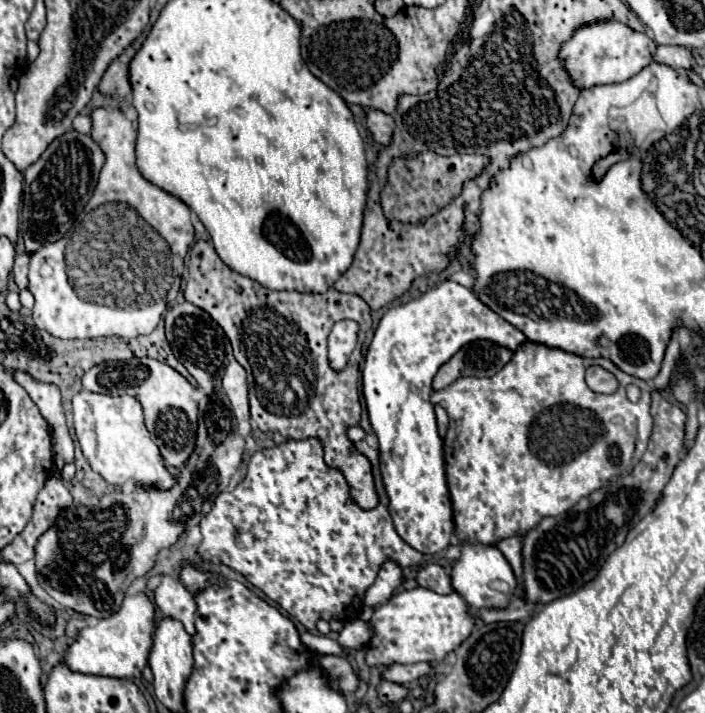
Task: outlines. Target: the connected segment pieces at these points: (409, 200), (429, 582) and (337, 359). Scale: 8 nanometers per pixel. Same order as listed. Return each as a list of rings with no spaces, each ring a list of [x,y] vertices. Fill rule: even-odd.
[[[423,152],[409,158],[393,158],[387,172],[387,184],[381,192],[381,206],[383,206],[385,218],[409,222],[409,224],[429,218],[439,208],[449,204],[459,194],[461,184],[467,178],[477,176],[487,162],[489,162],[487,156],[457,154],[451,158],[445,158],[435,152]],[[393,192],[397,192],[397,196]]]
[[[429,564],[425,568],[421,568],[417,572],[417,584],[421,588],[427,588],[427,590],[435,590],[437,594],[451,594],[453,588],[451,588],[451,580],[449,580],[449,574],[445,568],[441,566],[435,566],[435,564]]]
[[[339,320],[329,334],[329,362],[335,372],[347,366],[349,354],[355,348],[359,326],[353,320]]]

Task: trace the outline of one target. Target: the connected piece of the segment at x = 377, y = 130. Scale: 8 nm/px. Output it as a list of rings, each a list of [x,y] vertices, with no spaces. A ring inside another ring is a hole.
[[[379,110],[367,112],[367,128],[373,134],[373,140],[387,146],[393,134],[393,118],[389,114],[383,114]]]

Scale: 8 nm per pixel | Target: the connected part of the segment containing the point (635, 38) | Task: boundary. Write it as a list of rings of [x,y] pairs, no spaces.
[[[599,22],[579,28],[575,36],[561,46],[559,56],[565,60],[573,82],[581,88],[591,88],[597,84],[625,82],[637,72],[641,72],[657,50],[657,44],[641,32],[635,32],[619,22]]]

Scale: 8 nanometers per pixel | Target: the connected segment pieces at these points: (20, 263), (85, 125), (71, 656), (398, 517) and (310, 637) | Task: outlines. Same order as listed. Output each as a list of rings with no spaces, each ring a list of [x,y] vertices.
[[[19,254],[13,264],[13,280],[19,286],[19,290],[27,288],[27,264],[29,264],[29,254]]]
[[[77,114],[73,118],[73,128],[81,134],[89,134],[91,132],[91,118],[87,114]]]
[[[139,592],[137,596],[127,596],[117,614],[83,628],[79,636],[65,648],[61,662],[67,664],[73,672],[81,672],[81,674],[141,678],[141,672],[147,666],[147,658],[151,650],[153,616],[155,616],[153,604],[145,592]]]
[[[443,280],[419,298],[391,306],[379,320],[365,354],[363,396],[373,432],[379,440],[379,470],[389,496],[389,512],[397,534],[423,554],[445,550],[455,530],[445,480],[443,440],[437,434],[435,412],[429,400],[431,382],[437,370],[461,346],[473,340],[491,340],[517,350],[527,338],[479,302],[469,288],[453,280]]]
[[[303,632],[301,634],[301,642],[311,650],[311,652],[319,652],[319,654],[335,654],[335,656],[343,656],[343,650],[339,648],[339,644],[327,636],[321,634],[311,634],[311,632]]]

